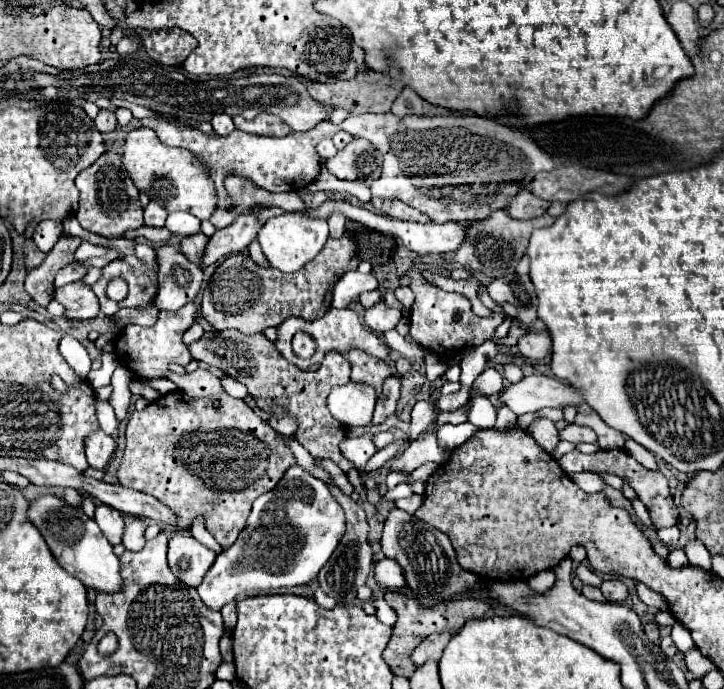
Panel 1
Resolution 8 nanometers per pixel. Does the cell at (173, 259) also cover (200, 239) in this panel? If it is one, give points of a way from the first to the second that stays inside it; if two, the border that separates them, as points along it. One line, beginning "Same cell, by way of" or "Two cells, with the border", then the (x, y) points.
Two cells, with the border (180, 249), (181, 252), (187, 257), (187, 260), (189, 260), (189, 262), (195, 264), (197, 268), (202, 269)

